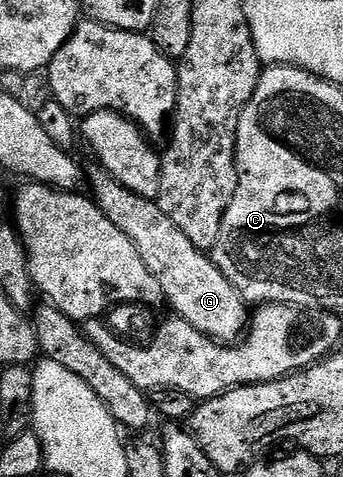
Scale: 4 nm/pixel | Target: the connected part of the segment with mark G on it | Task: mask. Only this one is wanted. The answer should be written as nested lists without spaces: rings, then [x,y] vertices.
[[[93,165],[90,171],[88,168],[87,187],[88,183],[97,208],[105,214],[107,221],[111,221],[111,225],[115,225],[115,229],[119,229],[119,233],[127,233],[127,241],[131,241],[139,257],[143,257],[143,265],[147,265],[161,287],[164,302],[173,306],[172,314],[186,319],[210,339],[225,345],[236,342],[248,328],[249,307],[223,277],[212,258],[191,245],[185,234],[179,233],[179,225],[175,225],[175,221],[171,221],[171,217],[167,217],[154,200],[136,195],[104,167]]]

